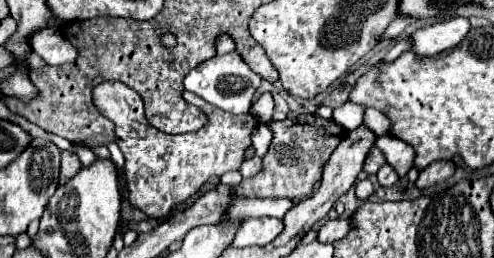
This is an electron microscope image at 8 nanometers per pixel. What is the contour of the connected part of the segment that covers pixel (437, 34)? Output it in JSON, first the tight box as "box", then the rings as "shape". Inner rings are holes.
{"box":[410,18,470,56],"shape":[[[450,18],[410,34],[410,50],[418,56],[436,56],[448,48],[454,48],[470,30],[468,18]]]}

